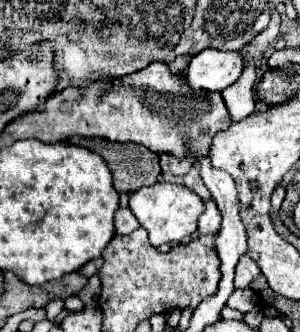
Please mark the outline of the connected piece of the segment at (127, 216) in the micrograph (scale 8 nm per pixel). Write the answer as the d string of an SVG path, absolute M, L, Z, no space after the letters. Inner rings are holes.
M120 208L120 210L116 212L114 226L116 226L116 234L122 236L122 234L130 234L130 232L134 232L140 224L136 222L136 218L132 216L132 212L130 212L128 208Z

